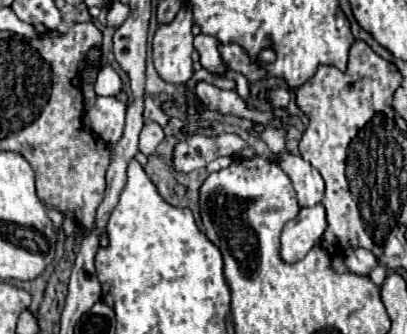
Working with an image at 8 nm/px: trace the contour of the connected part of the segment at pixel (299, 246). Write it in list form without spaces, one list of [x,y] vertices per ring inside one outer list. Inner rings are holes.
[[[318,203],[316,207],[304,207],[300,213],[284,225],[280,237],[280,257],[284,263],[296,263],[306,257],[312,245],[322,237],[326,229],[324,207]]]

